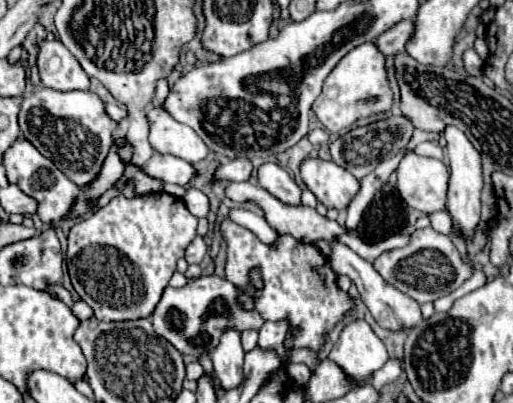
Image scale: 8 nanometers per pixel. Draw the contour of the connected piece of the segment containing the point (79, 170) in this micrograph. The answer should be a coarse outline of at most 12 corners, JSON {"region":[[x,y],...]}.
{"region":[[89,90],[25,96],[21,134],[79,188],[117,146],[115,182],[135,196],[163,182],[133,164],[133,146]]}

